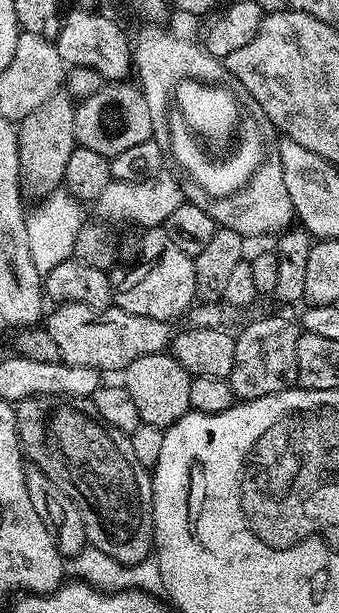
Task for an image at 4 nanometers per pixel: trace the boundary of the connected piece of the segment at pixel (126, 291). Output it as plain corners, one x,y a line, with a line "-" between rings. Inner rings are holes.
163,227
147,229
141,236
140,257
121,276
111,277
112,304
130,314
175,321
175,316
184,311
185,315
197,299
193,257
178,250

